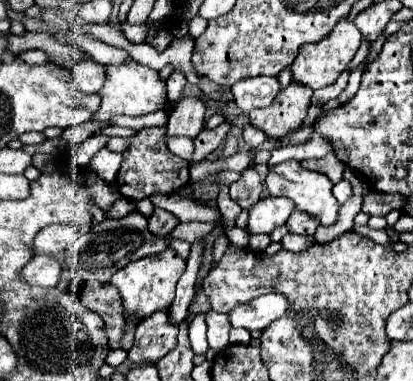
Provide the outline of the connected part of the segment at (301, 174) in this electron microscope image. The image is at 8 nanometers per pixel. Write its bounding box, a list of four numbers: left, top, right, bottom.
[267,160,341,226]

